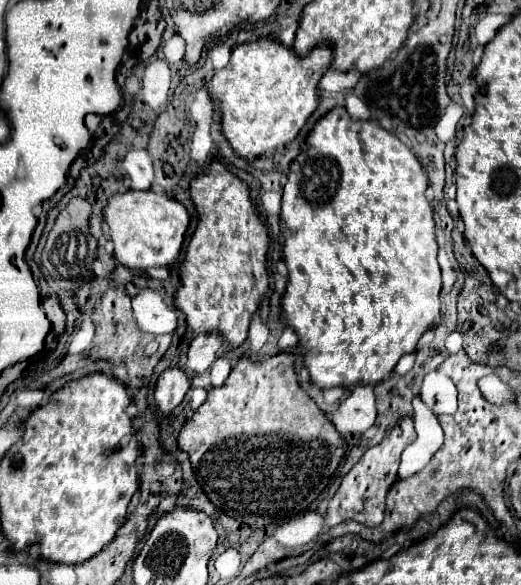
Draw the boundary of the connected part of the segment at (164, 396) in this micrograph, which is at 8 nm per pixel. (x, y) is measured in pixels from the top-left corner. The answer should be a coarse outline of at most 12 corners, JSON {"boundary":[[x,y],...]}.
{"boundary":[[178,367],[166,369],[154,391],[156,409],[168,417],[190,379]]}

